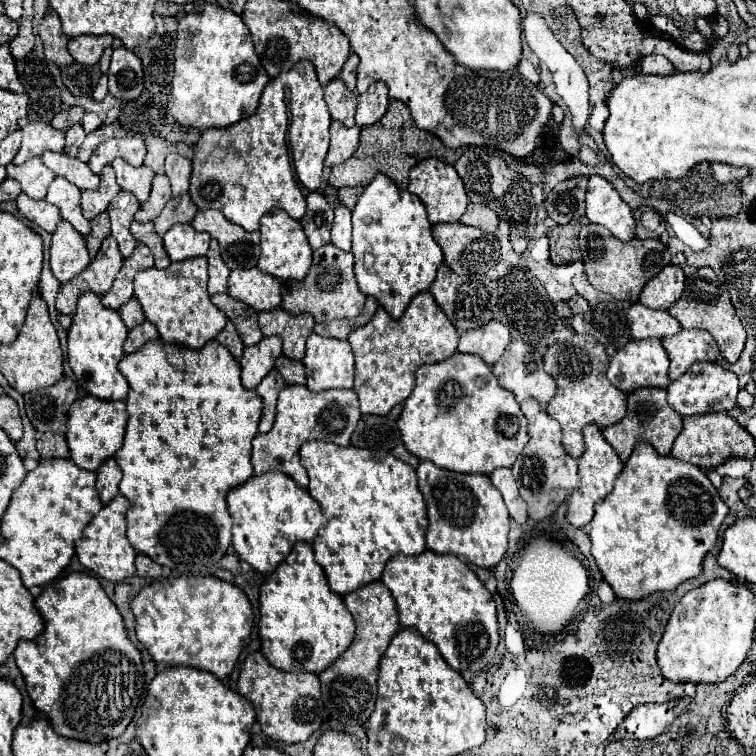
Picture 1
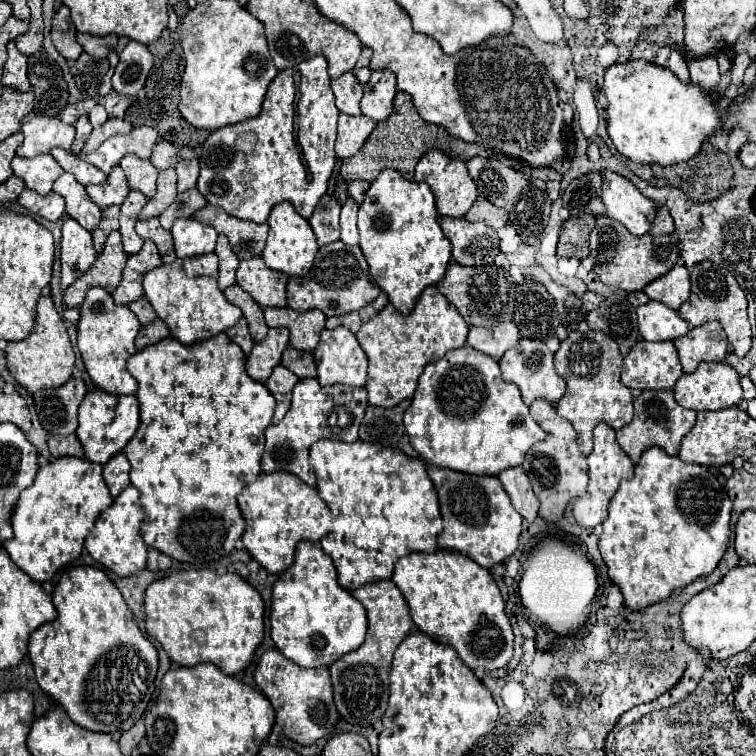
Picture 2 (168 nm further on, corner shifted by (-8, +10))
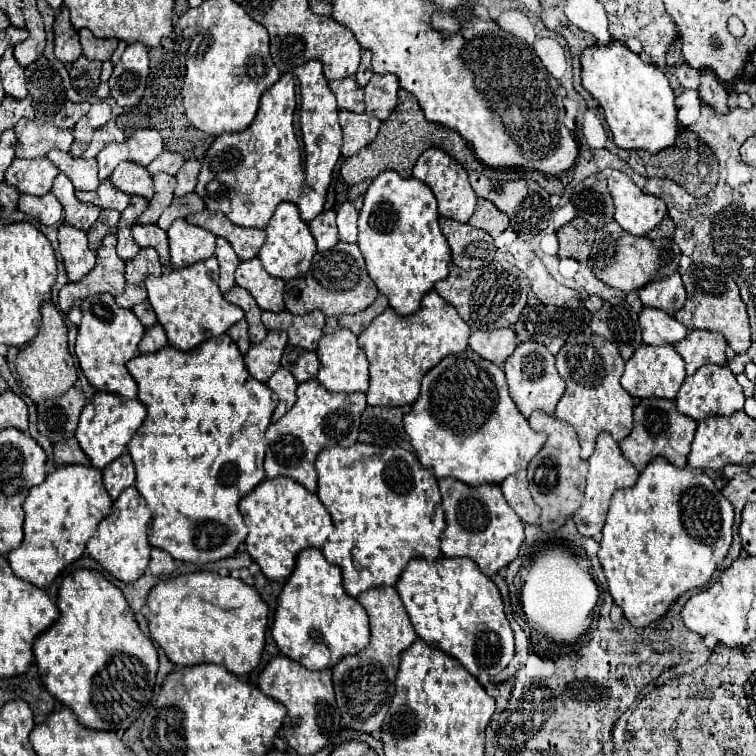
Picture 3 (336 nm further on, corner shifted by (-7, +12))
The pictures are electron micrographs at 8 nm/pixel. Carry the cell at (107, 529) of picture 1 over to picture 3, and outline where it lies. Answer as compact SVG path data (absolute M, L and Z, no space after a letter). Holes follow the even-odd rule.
M133 486L127 488L125 492L121 492L117 500L113 500L109 516L101 520L95 534L89 538L87 552L117 580L125 584L137 580L139 576L145 574L149 566L149 554L151 554L151 544L147 540L149 520L151 520L151 512L147 508L145 498L137 492L137 488Z

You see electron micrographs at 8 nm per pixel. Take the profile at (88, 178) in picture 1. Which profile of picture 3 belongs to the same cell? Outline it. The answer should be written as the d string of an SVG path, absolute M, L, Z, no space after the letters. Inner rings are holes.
M51 150L47 158L59 168L61 174L65 174L75 190L97 190L99 178L97 178L97 160L85 160L85 158L73 158L71 154L65 154L61 150Z

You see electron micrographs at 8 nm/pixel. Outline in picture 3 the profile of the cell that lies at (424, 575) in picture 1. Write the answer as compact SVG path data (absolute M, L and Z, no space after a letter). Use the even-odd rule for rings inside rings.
M411 560L395 588L407 608L417 636L429 646L459 660L469 674L479 676L483 670L491 670L491 676L495 676L511 662L513 630L505 616L501 594L493 580L487 578L473 560Z

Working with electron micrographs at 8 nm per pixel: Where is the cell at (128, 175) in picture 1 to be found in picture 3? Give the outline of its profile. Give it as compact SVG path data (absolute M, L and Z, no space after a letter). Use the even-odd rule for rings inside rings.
M121 162L109 178L117 190L121 190L129 196L137 194L147 200L153 198L153 180L143 166L137 166L131 162Z

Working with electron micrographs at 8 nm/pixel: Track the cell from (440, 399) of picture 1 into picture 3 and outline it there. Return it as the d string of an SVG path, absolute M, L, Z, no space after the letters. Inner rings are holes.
M471 348L463 350L461 354L445 356L423 376L421 394L411 412L405 414L403 424L423 468L429 468L435 478L455 478L469 486L501 484L507 476L525 470L545 444L545 434L533 432L529 422L521 416L521 412L517 412L517 406L509 396L503 370L493 366L493 362L483 360Z

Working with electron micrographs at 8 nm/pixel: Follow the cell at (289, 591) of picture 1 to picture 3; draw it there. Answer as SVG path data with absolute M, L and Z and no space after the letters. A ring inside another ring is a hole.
M303 550L275 610L273 638L279 650L307 670L333 668L341 658L359 654L371 640L365 608L341 584L341 570L329 564L321 550Z

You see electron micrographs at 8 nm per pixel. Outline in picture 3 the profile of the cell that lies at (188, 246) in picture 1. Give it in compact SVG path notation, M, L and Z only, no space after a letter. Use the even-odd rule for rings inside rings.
M177 220L167 230L171 268L185 268L193 262L201 262L215 254L215 234L205 228L193 226L185 220Z

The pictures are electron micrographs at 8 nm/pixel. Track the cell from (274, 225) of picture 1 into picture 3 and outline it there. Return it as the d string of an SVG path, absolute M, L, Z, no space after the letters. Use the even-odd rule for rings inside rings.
M281 202L271 216L271 222L265 228L267 240L259 252L259 260L263 262L263 268L281 280L293 280L293 278L303 278L311 266L311 260L317 252L313 234L309 230L309 224L301 220L299 208L291 202Z

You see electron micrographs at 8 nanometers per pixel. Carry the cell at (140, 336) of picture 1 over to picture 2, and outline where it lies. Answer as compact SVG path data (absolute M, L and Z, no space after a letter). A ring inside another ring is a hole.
M156 318L154 322L150 322L150 324L146 324L146 326L140 328L140 332L136 336L136 348L142 350L142 348L146 348L150 344L160 342L162 338L168 338L168 336L170 336L168 326L160 318Z

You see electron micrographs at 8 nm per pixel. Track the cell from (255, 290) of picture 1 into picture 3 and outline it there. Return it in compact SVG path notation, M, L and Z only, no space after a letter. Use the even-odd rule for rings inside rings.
M251 258L239 264L235 272L237 286L251 292L251 296L257 300L261 310L269 312L283 312L283 286L285 282L281 278L273 278L265 272L259 258Z

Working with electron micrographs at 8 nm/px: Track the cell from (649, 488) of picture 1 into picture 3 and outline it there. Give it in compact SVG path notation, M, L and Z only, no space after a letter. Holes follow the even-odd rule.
M655 458L639 474L633 488L623 488L613 494L607 522L603 526L603 540L599 562L609 582L613 602L623 610L625 618L639 628L663 618L675 600L693 588L703 588L719 562L727 556L733 540L733 506L717 490L707 474L693 474L691 468L675 468L665 458Z

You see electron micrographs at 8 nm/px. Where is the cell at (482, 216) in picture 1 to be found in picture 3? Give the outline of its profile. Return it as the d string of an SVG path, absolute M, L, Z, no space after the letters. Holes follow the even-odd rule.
M479 198L477 200L477 210L473 214L473 218L469 220L471 226L489 232L491 236L497 236L497 232L503 232L509 228L509 218L489 200Z

